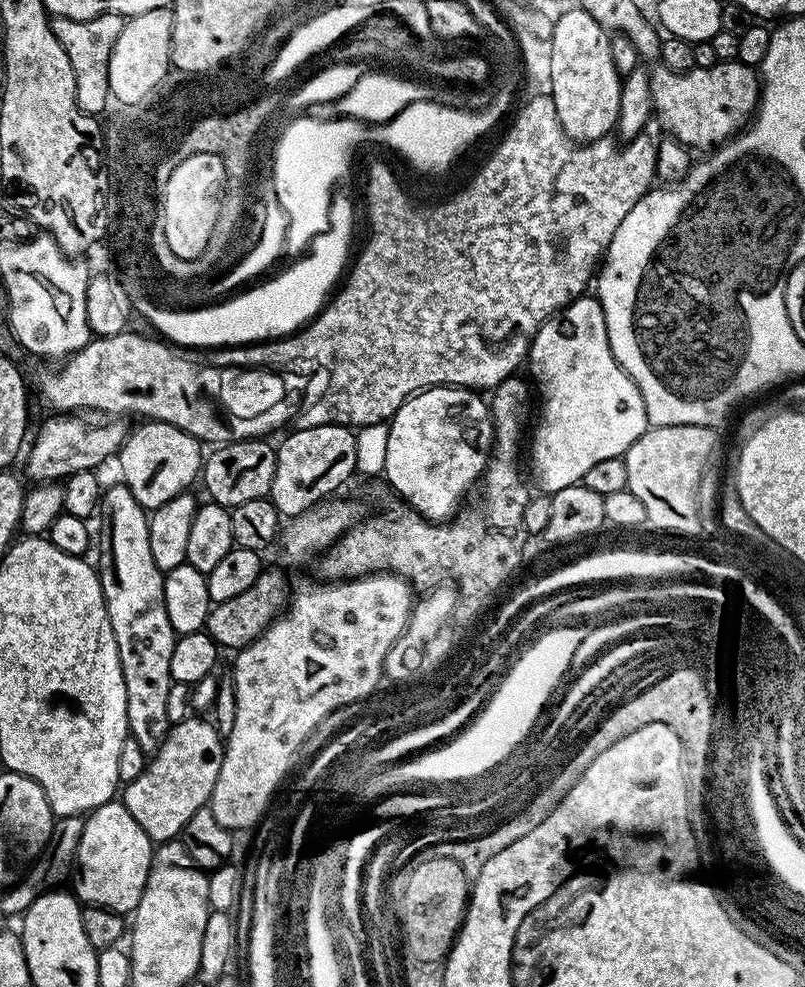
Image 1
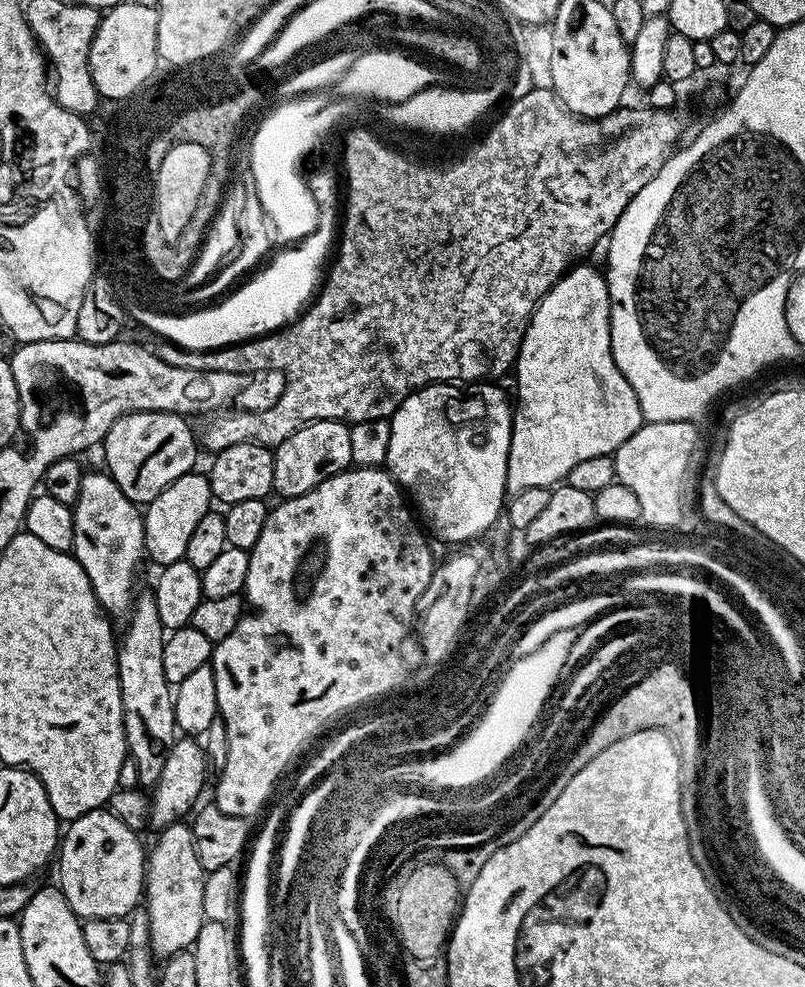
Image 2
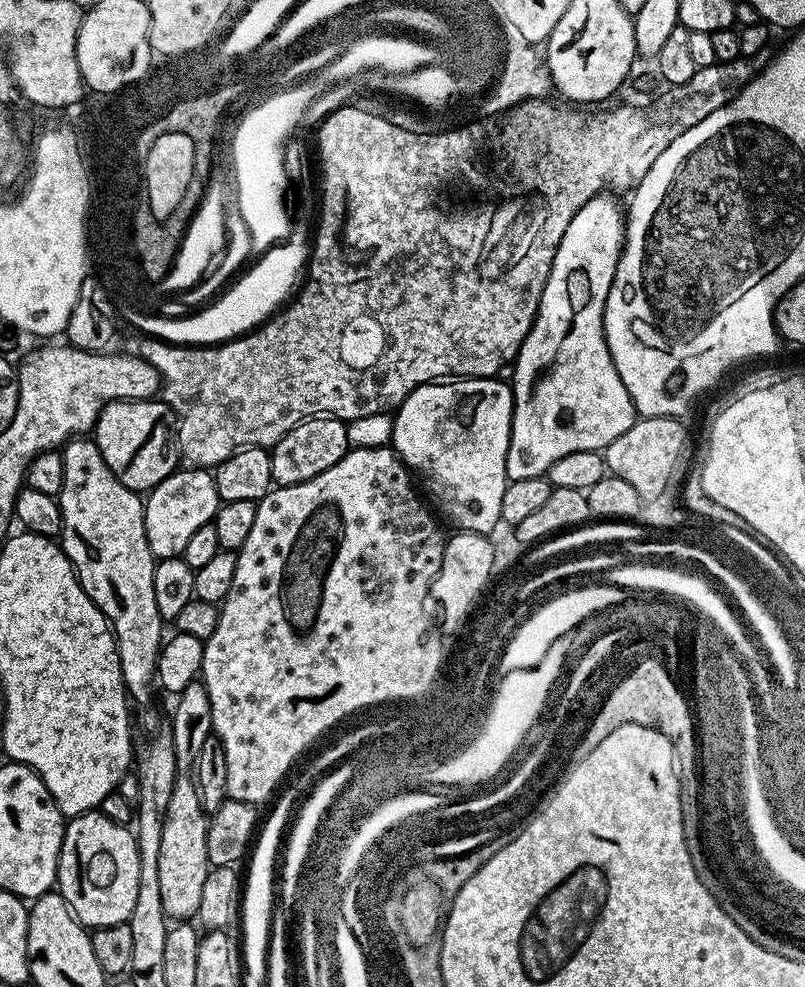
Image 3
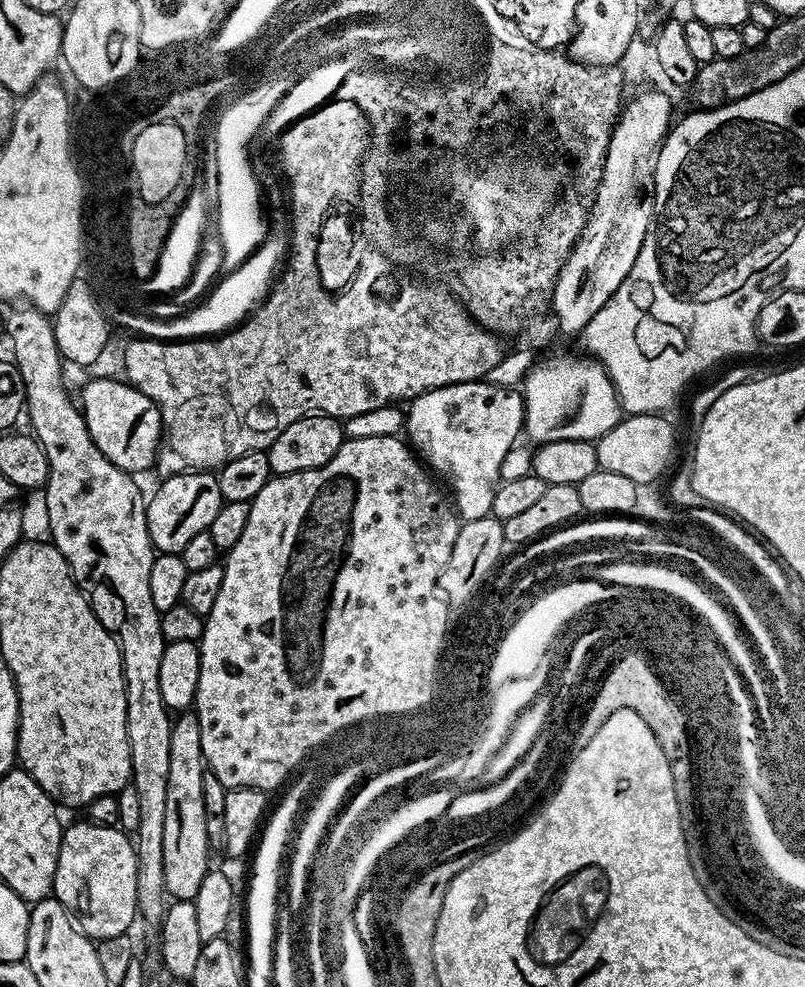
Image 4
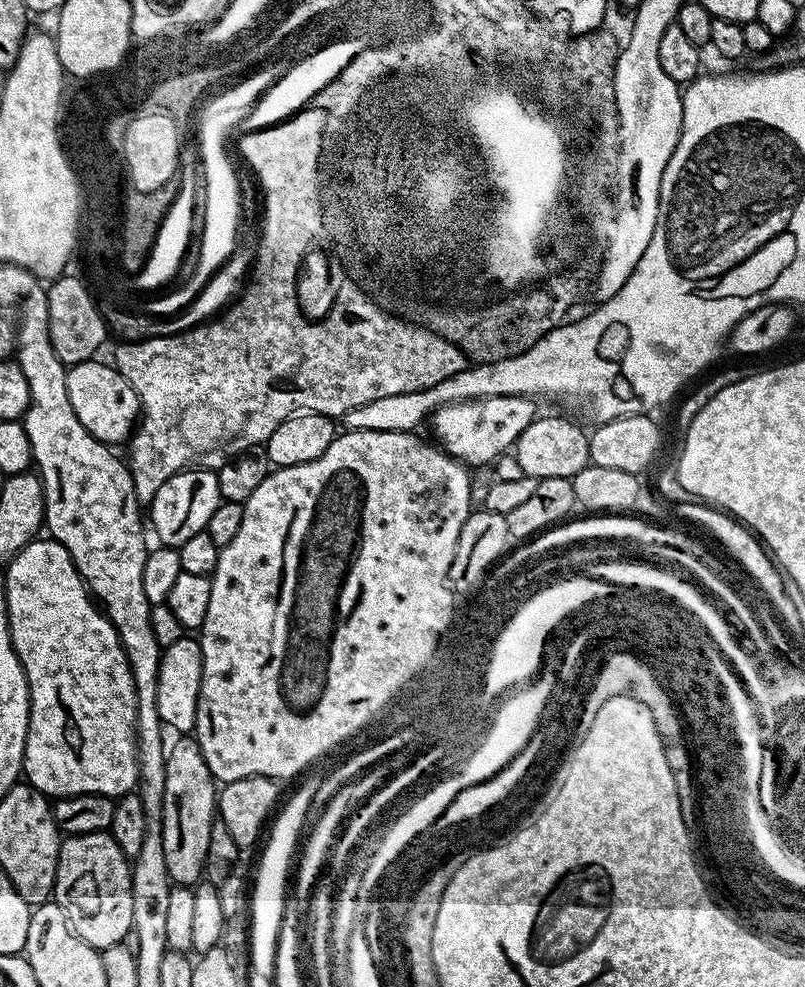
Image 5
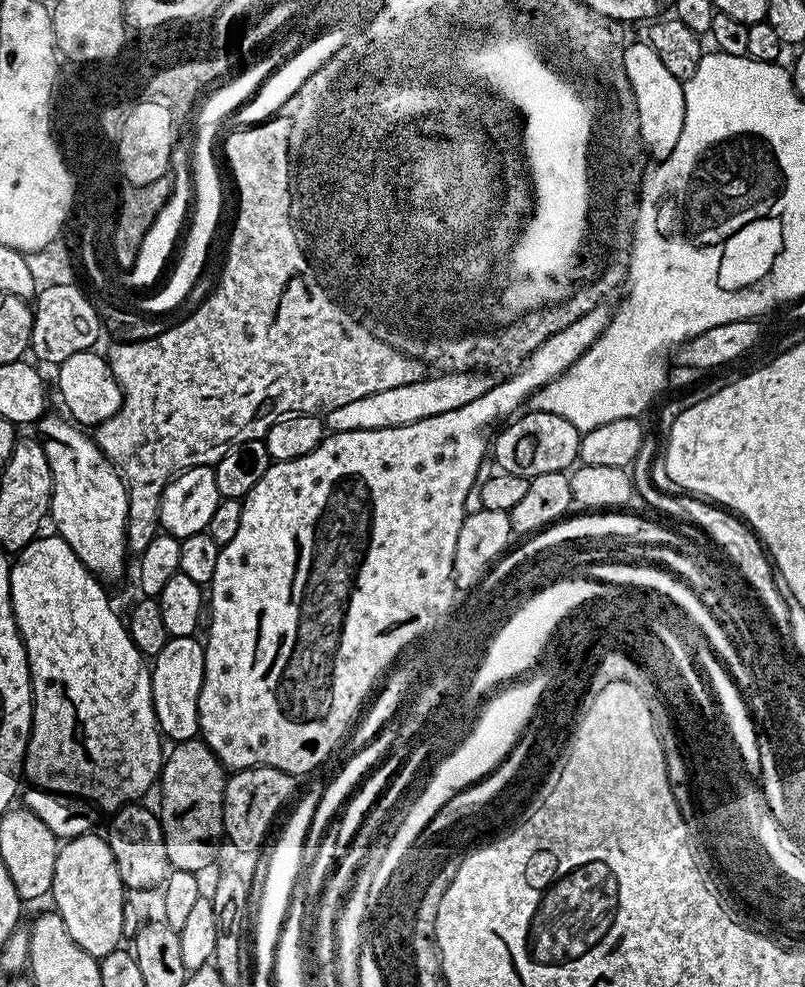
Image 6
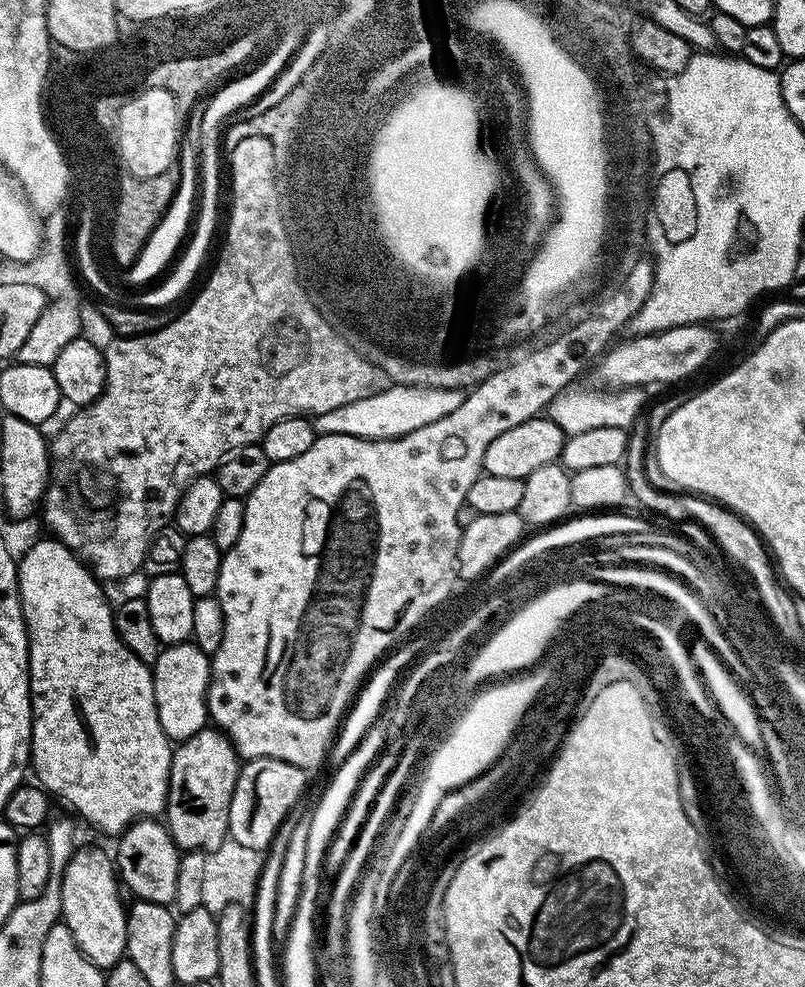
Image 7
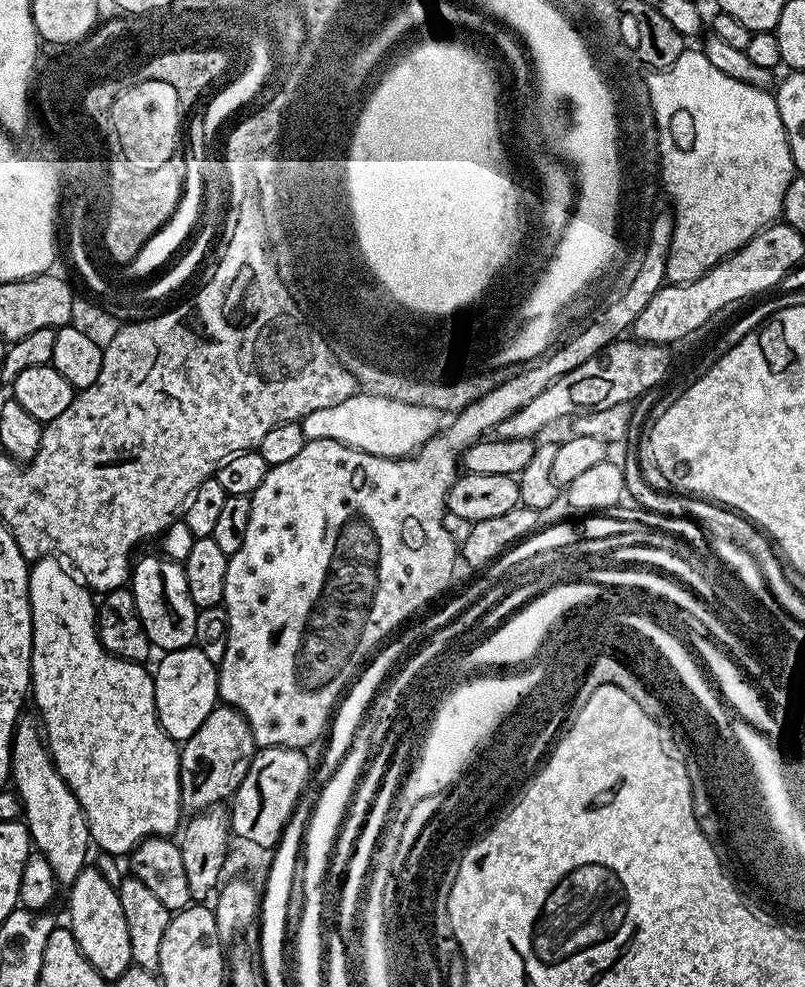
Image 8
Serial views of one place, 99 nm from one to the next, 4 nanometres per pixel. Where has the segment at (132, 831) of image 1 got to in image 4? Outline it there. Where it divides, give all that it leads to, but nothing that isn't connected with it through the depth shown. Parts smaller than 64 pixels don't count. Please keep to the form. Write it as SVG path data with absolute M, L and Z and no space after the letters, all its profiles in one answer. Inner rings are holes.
M83 823L63 829L52 891L74 917L80 931L99 942L125 935L132 919L137 919L136 850L119 827Z

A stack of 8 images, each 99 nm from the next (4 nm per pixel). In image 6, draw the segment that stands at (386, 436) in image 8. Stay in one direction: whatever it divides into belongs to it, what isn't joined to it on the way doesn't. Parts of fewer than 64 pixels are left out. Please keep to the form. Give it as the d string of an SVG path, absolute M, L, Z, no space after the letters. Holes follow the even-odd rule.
M444 370L439 374L432 374L436 376L429 375L410 386L394 386L394 390L382 390L382 394L374 394L370 398L358 398L358 402L349 402L347 406L338 406L338 410L327 413L326 424L332 432L349 432L367 428L393 428L410 422L418 422L422 418L434 418L434 414L446 414L446 410L458 410L458 406L466 406L469 402L474 402L474 398L482 398L482 394L486 394L486 390L490 390L494 383L493 377L490 378L487 374L489 373L484 370L475 372Z

